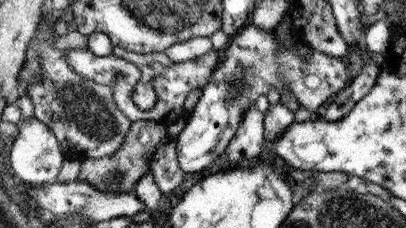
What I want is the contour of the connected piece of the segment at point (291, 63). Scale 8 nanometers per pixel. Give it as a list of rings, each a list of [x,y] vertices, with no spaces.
[[[249,23],[230,39],[218,67],[201,91],[190,120],[176,137],[177,161],[185,173],[205,169],[224,153],[234,133],[239,131],[243,115],[256,103],[257,98],[267,97],[269,85],[273,85],[278,93],[287,91],[313,114],[348,83],[343,57],[329,56],[307,45],[311,53],[304,60],[297,50],[297,42],[283,44],[278,41],[276,31],[277,28],[266,31]]]

